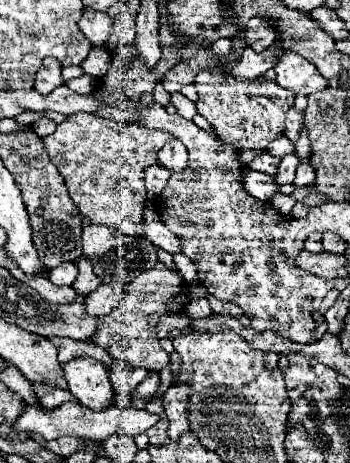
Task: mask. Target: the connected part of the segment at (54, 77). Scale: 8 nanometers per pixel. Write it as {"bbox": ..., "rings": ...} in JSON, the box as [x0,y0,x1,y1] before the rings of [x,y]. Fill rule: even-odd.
{"bbox":[35,59,65,95],"rings":[[[45,59],[43,67],[35,75],[35,89],[41,95],[49,95],[53,89],[57,89],[63,83],[65,81],[61,77],[61,67],[59,67],[57,59]]]}

